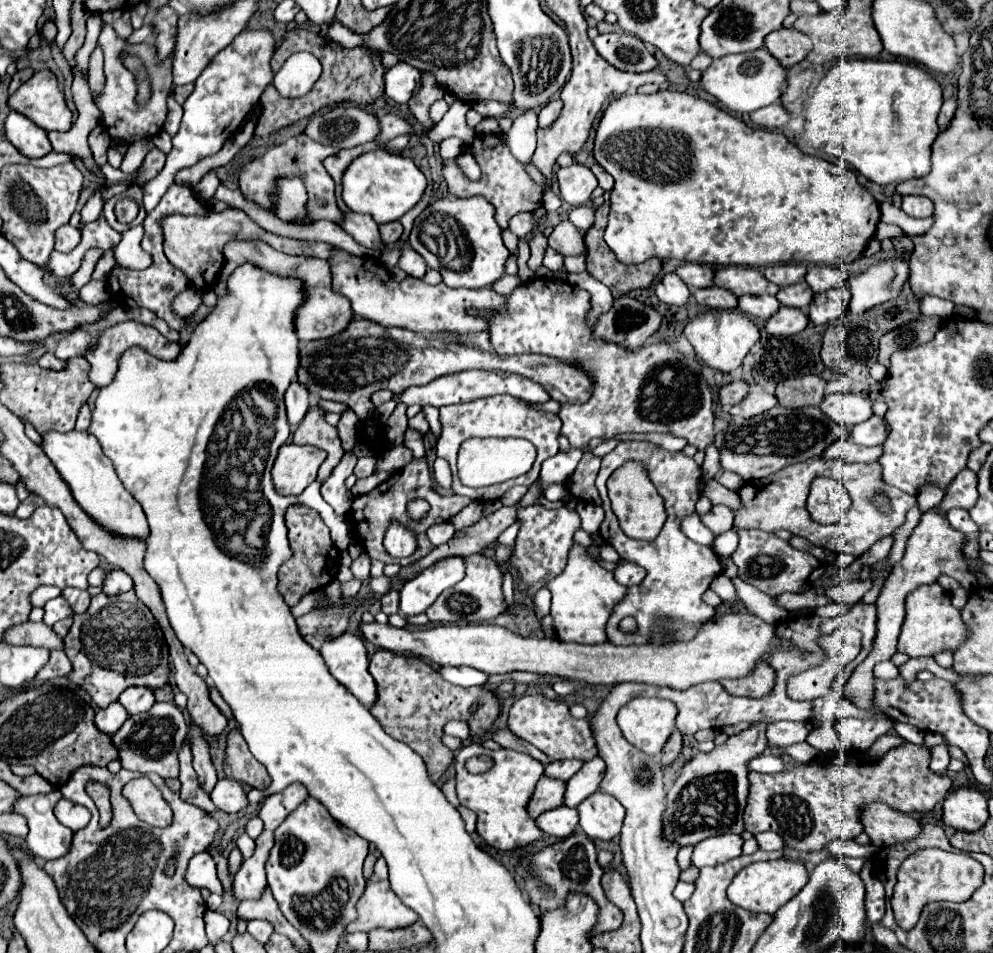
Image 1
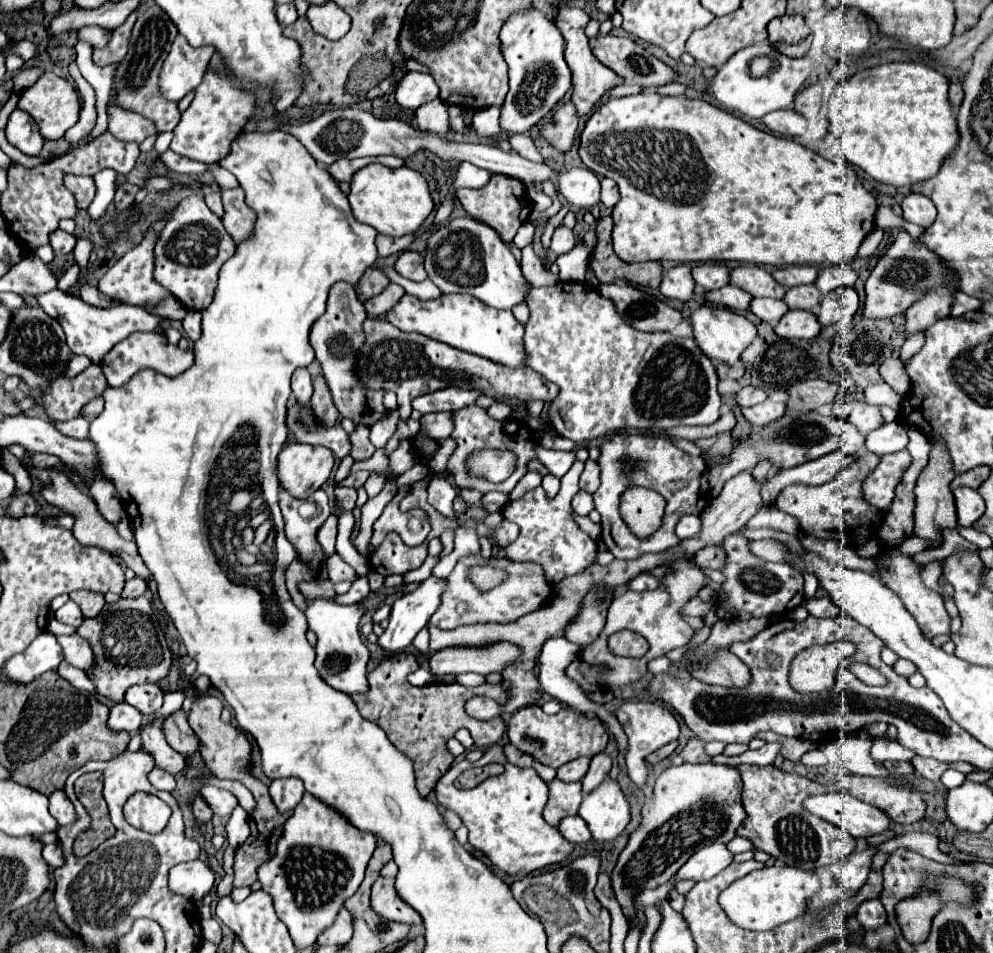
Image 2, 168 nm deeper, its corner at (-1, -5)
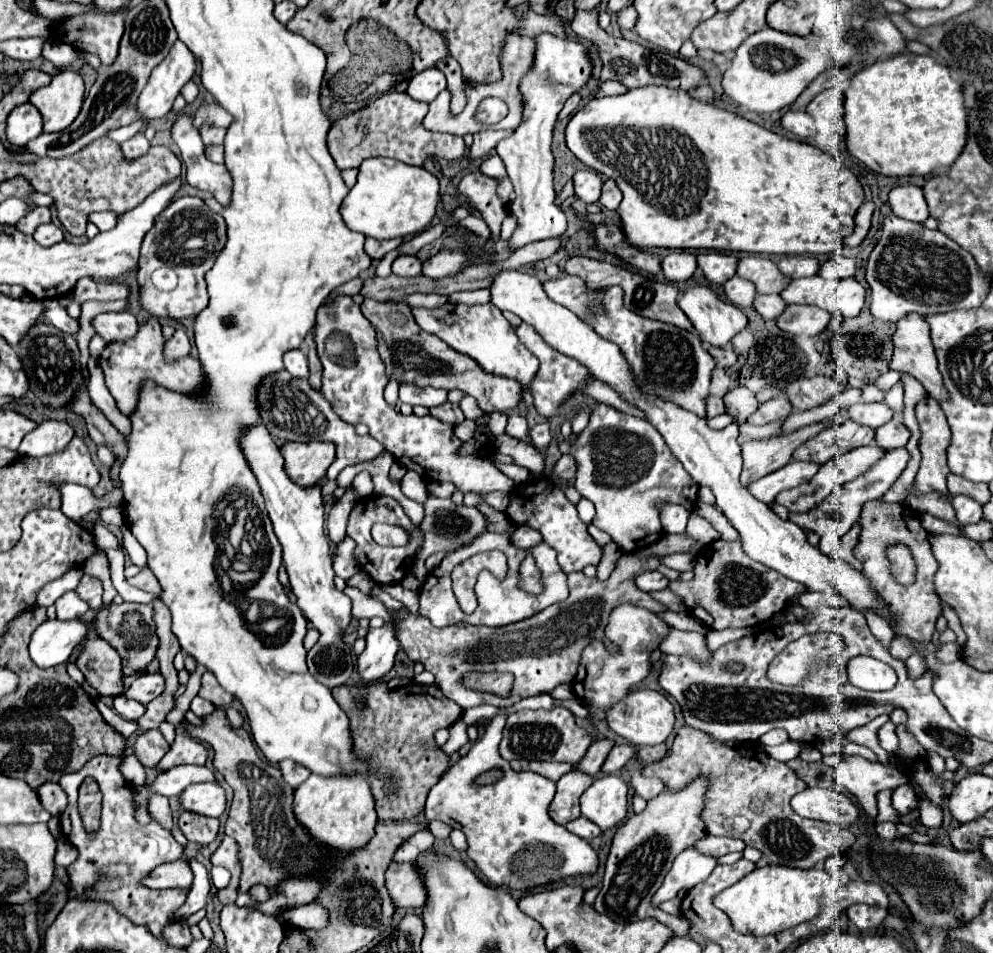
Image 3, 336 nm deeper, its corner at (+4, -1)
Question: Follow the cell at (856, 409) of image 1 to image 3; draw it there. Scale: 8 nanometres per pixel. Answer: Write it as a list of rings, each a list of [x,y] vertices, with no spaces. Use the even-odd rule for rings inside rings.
[[[856,403],[848,407],[848,417],[860,425],[870,425],[876,429],[878,425],[888,423],[894,413],[884,403]]]

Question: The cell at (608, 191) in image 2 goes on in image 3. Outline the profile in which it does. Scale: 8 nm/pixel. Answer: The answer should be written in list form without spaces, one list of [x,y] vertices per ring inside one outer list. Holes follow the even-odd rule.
[[[606,179],[604,181],[604,187],[602,187],[602,197],[598,199],[598,203],[606,209],[616,209],[622,201],[622,193],[620,189],[616,187],[616,183],[612,179]]]

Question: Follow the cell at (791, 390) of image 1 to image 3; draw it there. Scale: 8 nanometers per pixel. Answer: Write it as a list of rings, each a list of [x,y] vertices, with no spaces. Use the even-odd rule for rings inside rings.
[[[800,377],[786,387],[786,397],[796,411],[804,411],[834,399],[842,389],[834,377]]]

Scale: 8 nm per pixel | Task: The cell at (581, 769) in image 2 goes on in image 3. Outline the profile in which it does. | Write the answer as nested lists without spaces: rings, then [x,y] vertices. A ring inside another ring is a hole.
[[[602,739],[602,741],[596,741],[588,747],[586,755],[580,759],[580,763],[574,765],[576,771],[582,771],[582,773],[588,773],[588,775],[596,775],[608,755],[608,751],[614,747],[614,741],[610,739]]]

